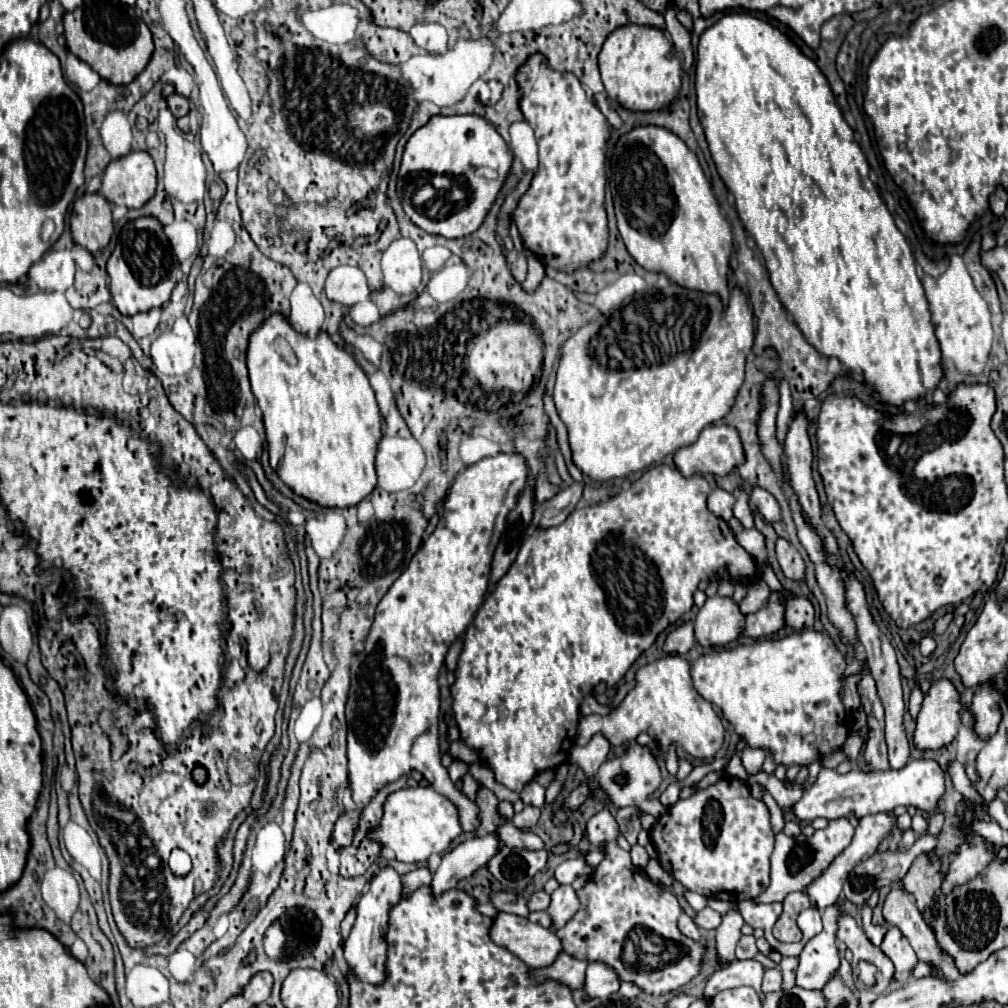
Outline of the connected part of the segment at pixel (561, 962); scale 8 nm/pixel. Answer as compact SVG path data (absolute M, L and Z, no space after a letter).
M563 952L559 956L559 960L555 960L555 964L551 964L551 968L533 970L533 978L535 978L535 982L541 982L545 978L559 980L575 990L575 988L583 986L585 970L587 970L587 960L581 960L581 958L575 958L575 956L569 956Z

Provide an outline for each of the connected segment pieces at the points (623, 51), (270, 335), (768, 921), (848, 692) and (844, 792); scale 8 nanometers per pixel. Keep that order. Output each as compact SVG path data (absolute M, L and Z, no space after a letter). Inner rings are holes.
M629 24L619 34L605 42L599 54L599 70L607 94L619 104L631 110L655 110L665 108L675 100L675 92L681 88L681 64L673 54L671 42L657 28L643 28Z
M275 312L271 314L251 336L249 336L249 346L247 346L247 368L249 368L249 380L251 380L251 390L253 390L253 396L263 412L263 422L265 422L265 432L267 432L267 450L269 450L269 460L271 460L271 468L279 474L279 478L299 496L307 498L307 500L313 500L317 502L319 506L327 506L327 508L349 508L349 506L357 506L361 500L365 500L373 488L377 486L377 478L375 478L375 452L377 452L377 444L379 444L379 438L381 438L381 414L379 414L379 406L375 402L375 394L369 386L369 380L363 372L363 368L355 362L355 358L341 350L331 338L327 332L319 332L315 340L311 340L309 336L297 332L289 322L287 318L281 314L281 312ZM277 338L285 338L287 344L291 346L293 354L295 354L295 364L289 364L279 352L275 352L275 346L273 342Z
M743 900L743 902L739 902L739 912L741 912L743 920L747 920L749 926L765 930L767 942L777 942L775 936L771 934L771 928L781 914L781 902L761 904L761 902L753 902L753 900Z
M849 676L847 678L847 684L845 684L845 690L843 690L843 702L847 706L849 712L855 712L859 706L861 706L861 698L859 698L859 692L857 692L857 682L861 680L861 676Z
M909 760L899 770L869 772L869 774L861 772L859 768L851 770L849 774L839 774L829 768L821 768L815 784L809 790L805 790L803 798L793 806L793 814L799 820L813 822L817 816L835 820L855 814L855 818L859 818L875 812L887 812L893 810L895 806L915 806L919 810L935 810L943 792L945 792L943 770L933 760Z

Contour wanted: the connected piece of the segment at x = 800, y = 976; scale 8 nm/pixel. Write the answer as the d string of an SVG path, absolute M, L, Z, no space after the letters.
M829 906L823 912L823 932L811 938L801 956L795 984L805 990L821 990L823 984L839 968L839 952L835 946L835 916L839 916L839 906Z

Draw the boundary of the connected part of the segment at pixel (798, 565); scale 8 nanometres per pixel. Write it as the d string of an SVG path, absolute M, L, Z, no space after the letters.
M779 538L777 546L775 546L775 552L777 552L779 566L781 566L781 570L787 578L805 580L805 562L803 562L801 554L787 540Z

